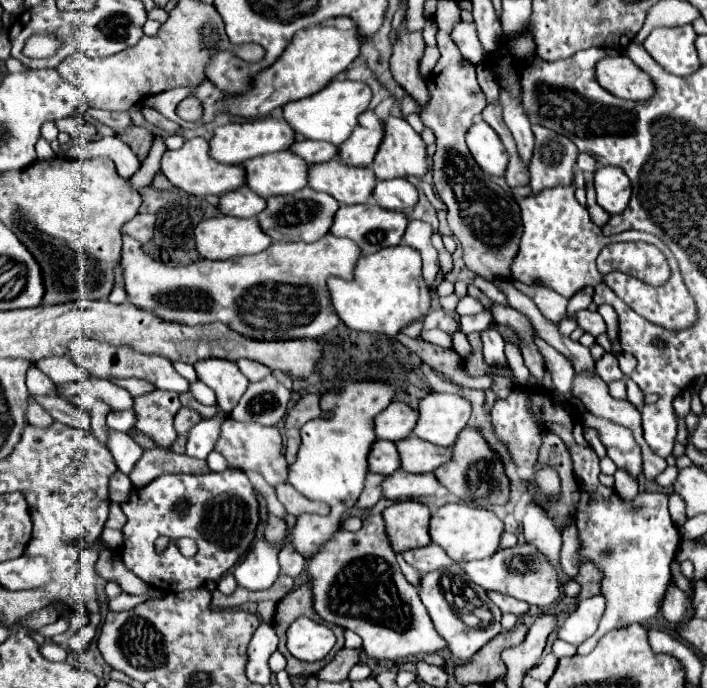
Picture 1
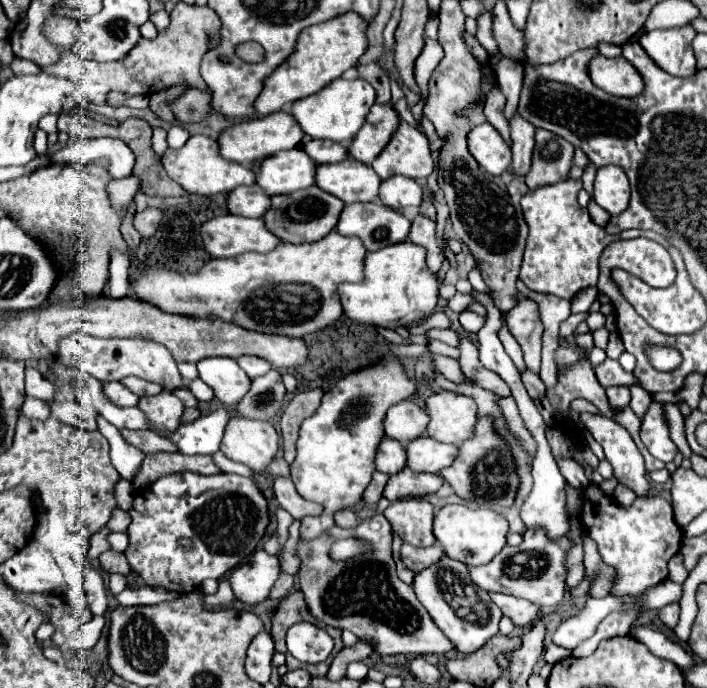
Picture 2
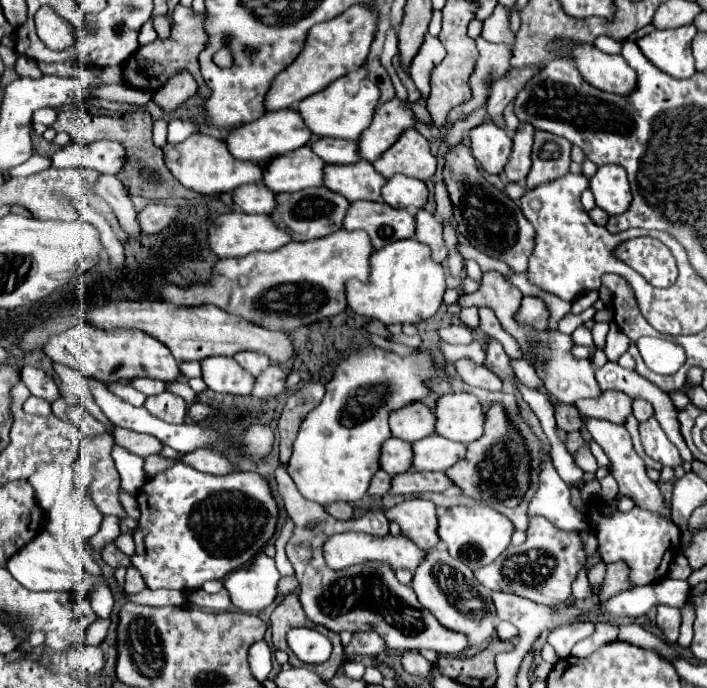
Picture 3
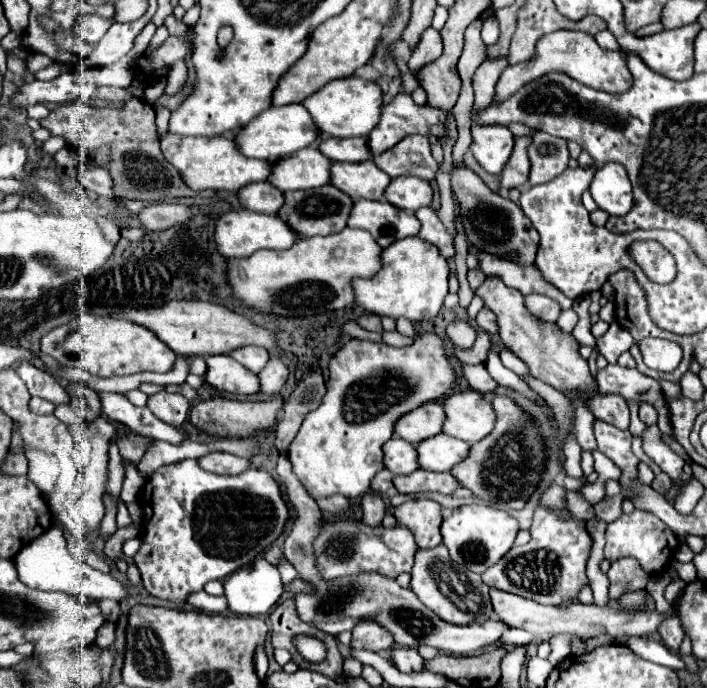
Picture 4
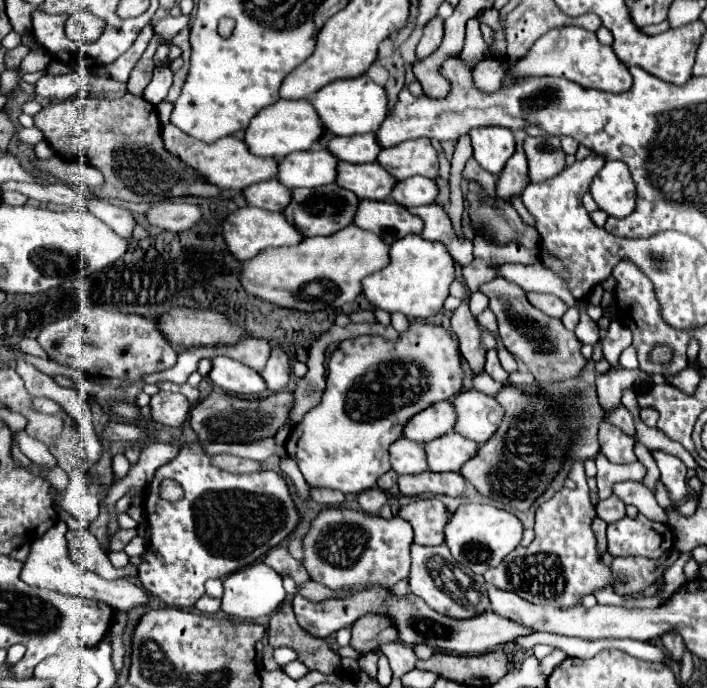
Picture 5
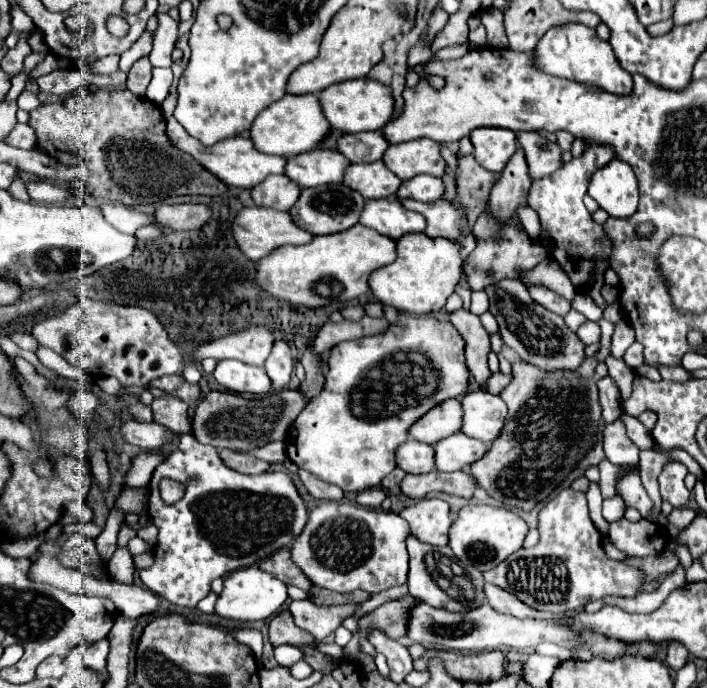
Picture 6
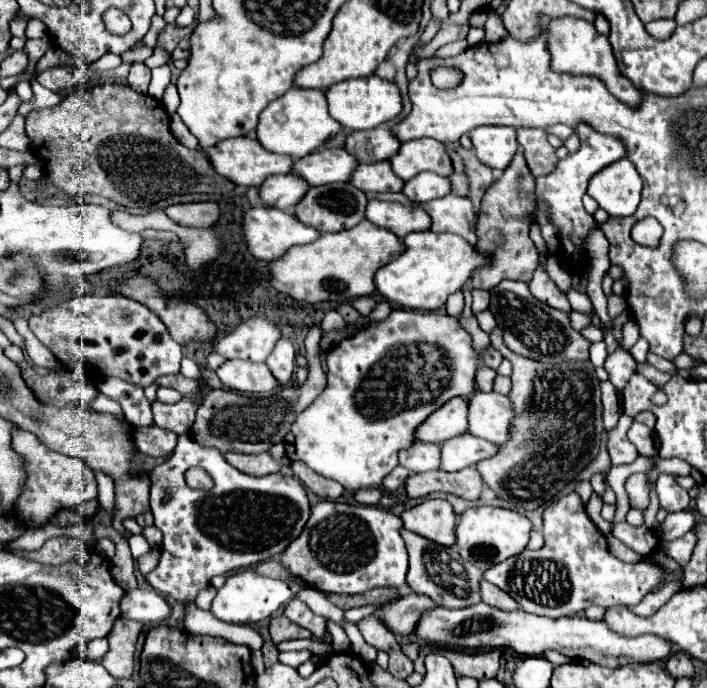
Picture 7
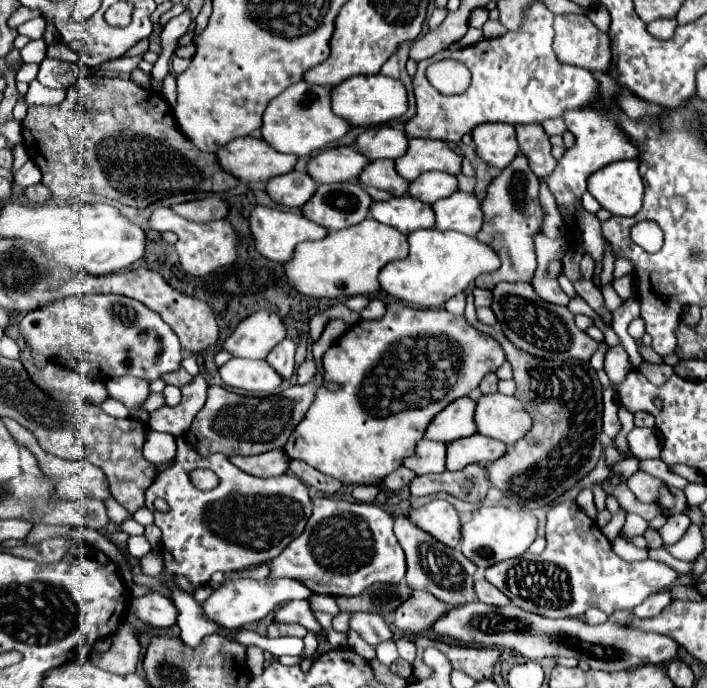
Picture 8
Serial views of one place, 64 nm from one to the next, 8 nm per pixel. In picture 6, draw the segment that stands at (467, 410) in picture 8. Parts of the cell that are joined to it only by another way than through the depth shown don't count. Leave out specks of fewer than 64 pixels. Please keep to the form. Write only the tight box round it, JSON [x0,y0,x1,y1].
[410,398,462,444]

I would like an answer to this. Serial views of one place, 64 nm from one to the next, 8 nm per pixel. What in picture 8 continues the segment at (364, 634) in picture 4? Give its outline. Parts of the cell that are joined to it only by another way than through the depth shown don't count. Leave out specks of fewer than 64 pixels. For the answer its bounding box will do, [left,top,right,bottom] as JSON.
[394,592,458,632]

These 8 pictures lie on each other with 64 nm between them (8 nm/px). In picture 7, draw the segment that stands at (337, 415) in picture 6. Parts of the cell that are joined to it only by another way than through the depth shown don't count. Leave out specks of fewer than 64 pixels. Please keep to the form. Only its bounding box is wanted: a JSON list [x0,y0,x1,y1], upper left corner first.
[284,308,502,490]

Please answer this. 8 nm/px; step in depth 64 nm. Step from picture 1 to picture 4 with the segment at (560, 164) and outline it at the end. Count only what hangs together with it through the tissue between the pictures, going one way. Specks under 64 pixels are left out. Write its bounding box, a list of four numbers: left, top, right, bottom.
[528,132,568,184]

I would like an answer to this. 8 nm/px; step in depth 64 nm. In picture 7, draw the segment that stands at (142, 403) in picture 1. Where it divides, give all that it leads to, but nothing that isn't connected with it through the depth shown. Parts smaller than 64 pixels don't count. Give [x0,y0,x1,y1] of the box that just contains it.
[152,390,202,434]

